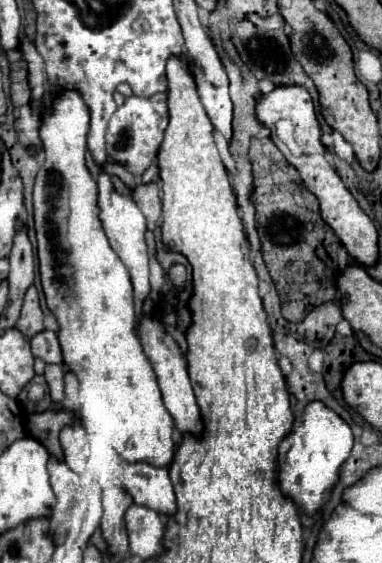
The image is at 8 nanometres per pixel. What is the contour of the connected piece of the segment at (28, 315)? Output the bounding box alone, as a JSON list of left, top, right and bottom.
[16,286,44,338]

